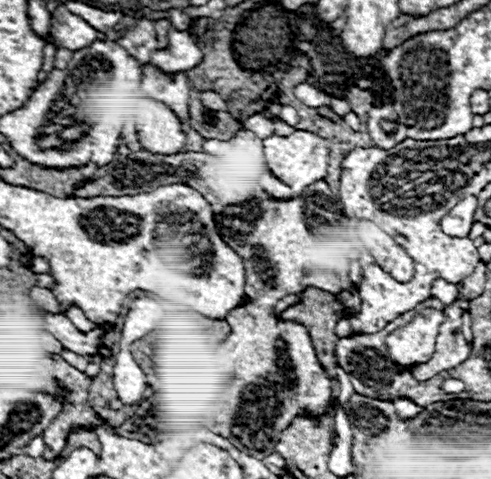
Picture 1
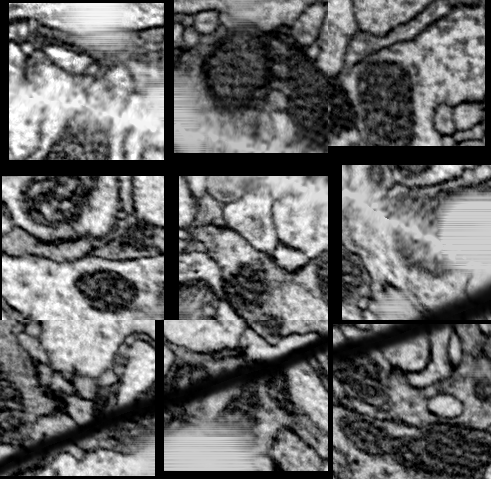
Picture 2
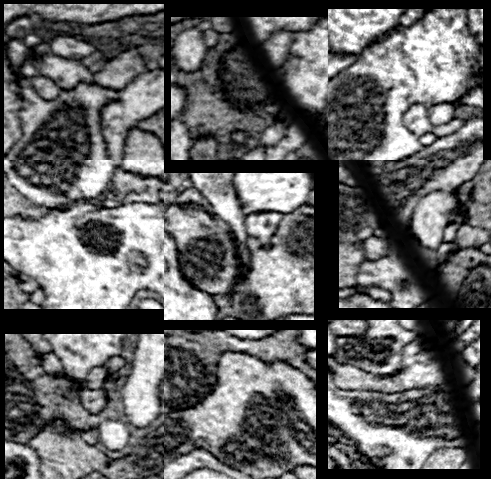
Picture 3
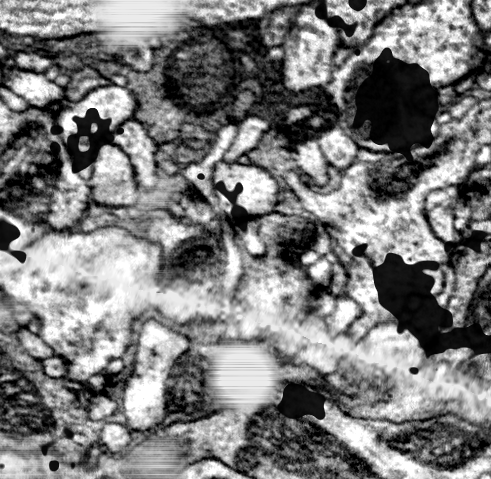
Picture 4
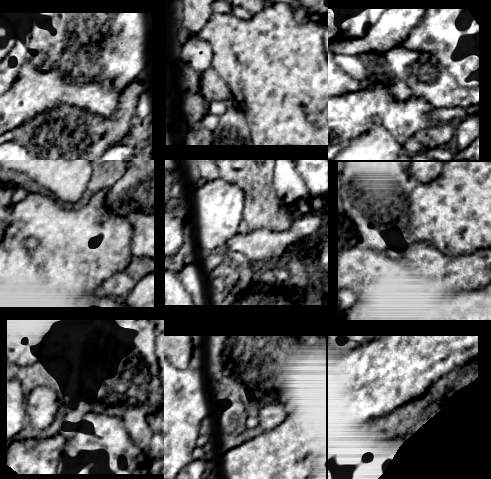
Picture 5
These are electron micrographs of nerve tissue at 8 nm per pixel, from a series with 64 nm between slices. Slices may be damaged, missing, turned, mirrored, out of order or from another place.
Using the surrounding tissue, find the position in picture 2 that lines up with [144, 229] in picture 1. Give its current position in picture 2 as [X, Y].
[147, 294]

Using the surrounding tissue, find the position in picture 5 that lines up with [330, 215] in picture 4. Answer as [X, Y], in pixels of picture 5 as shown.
[262, 135]

